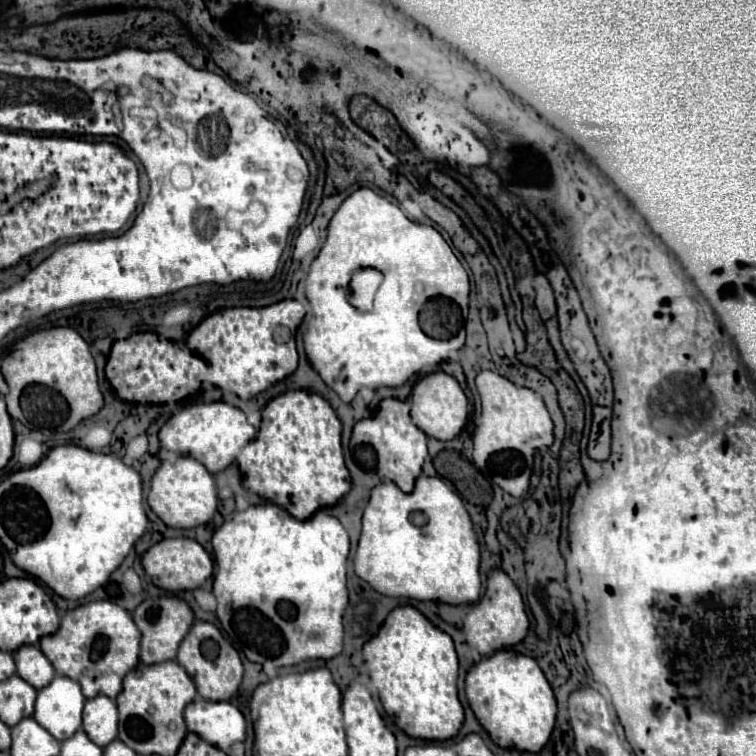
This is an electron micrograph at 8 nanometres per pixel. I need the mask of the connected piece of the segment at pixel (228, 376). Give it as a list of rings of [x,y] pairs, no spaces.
[[[284,299],[268,307],[232,307],[208,315],[190,335],[188,349],[206,361],[212,371],[212,379],[220,389],[226,389],[240,399],[250,399],[266,391],[276,381],[292,375],[298,367],[298,351],[294,335],[286,343],[276,343],[274,329],[286,327],[296,331],[304,317],[302,303],[294,299]]]

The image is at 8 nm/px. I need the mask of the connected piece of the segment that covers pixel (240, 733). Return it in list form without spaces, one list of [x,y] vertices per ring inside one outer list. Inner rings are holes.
[[[196,697],[184,709],[184,721],[190,733],[196,733],[204,741],[218,745],[226,751],[232,743],[244,741],[246,721],[236,705],[228,701],[206,701]]]

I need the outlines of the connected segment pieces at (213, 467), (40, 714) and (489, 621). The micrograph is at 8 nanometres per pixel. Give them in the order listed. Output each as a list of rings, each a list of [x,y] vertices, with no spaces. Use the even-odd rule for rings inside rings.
[[[224,401],[188,405],[172,415],[160,429],[160,445],[164,449],[178,451],[202,461],[202,465],[206,465],[210,473],[226,469],[236,459],[240,449],[254,437],[256,429],[246,421],[246,415],[238,407],[232,407]]]
[[[56,675],[38,691],[34,719],[58,741],[72,737],[82,725],[84,695],[78,681]]]
[[[492,569],[488,573],[486,591],[484,591],[482,599],[472,603],[464,617],[462,631],[466,635],[466,643],[472,649],[476,649],[482,657],[488,657],[502,647],[512,647],[514,643],[520,643],[526,637],[528,627],[530,627],[530,621],[526,617],[522,595],[520,595],[518,587],[512,583],[512,579],[502,569]]]

